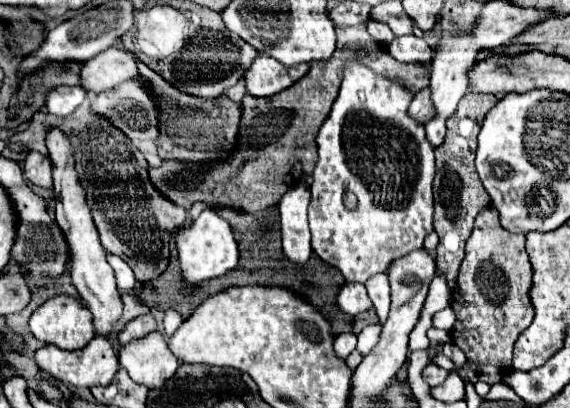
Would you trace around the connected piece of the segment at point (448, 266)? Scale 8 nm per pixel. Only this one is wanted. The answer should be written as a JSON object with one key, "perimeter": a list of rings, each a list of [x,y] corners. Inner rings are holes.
{"perimeter":[[[467,94],[467,98],[459,102],[457,110],[447,120],[445,142],[439,148],[435,148],[437,174],[433,182],[433,194],[435,194],[433,228],[439,234],[435,260],[437,260],[437,274],[445,276],[451,290],[455,286],[459,264],[465,258],[465,242],[473,230],[475,214],[479,214],[479,210],[489,206],[487,192],[483,190],[483,184],[479,182],[473,160],[475,160],[475,148],[477,148],[477,134],[481,128],[479,122],[495,106],[495,102],[497,98],[491,94]]]}

